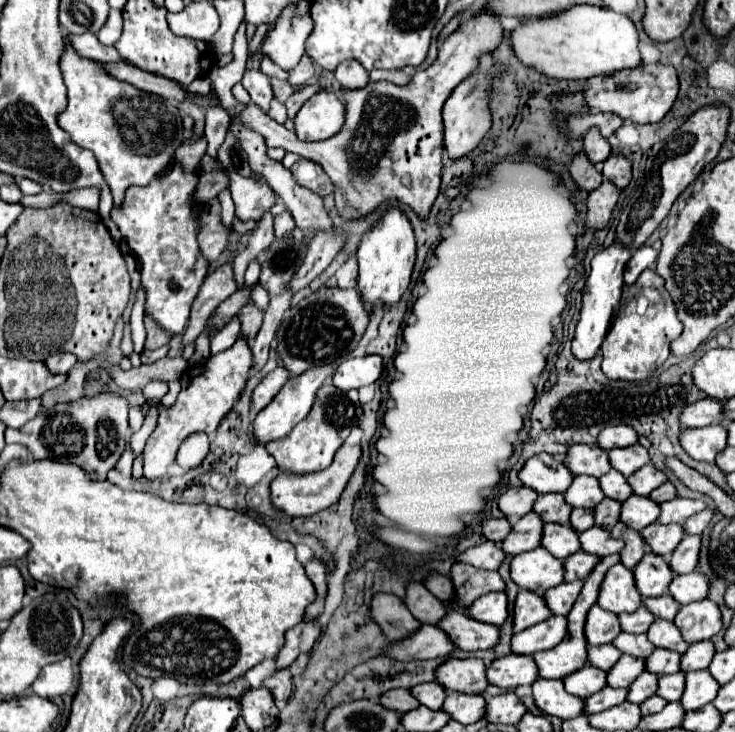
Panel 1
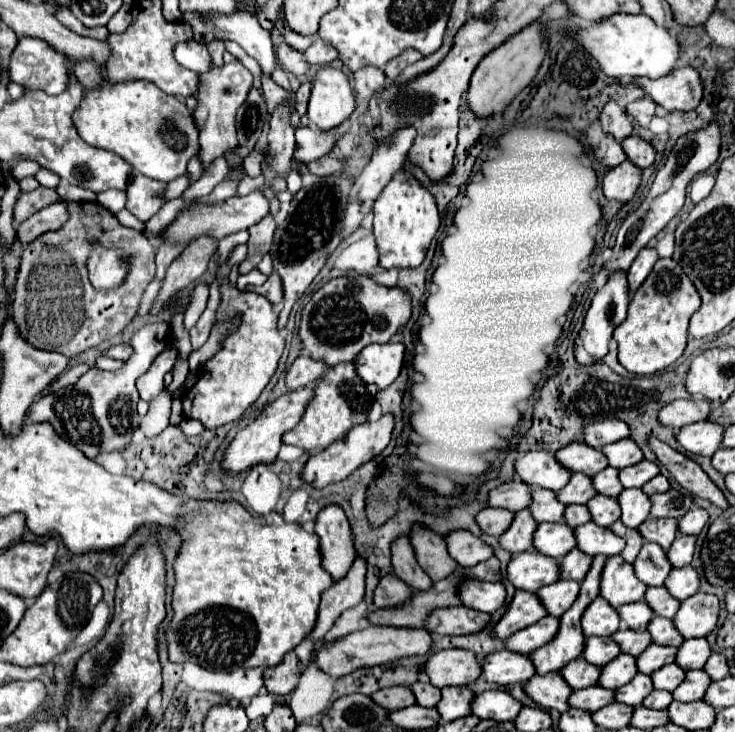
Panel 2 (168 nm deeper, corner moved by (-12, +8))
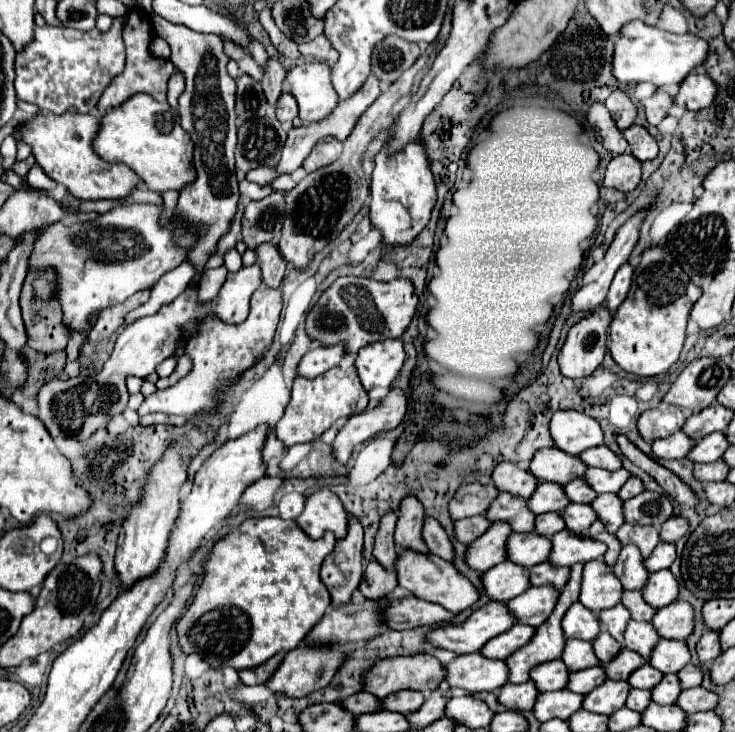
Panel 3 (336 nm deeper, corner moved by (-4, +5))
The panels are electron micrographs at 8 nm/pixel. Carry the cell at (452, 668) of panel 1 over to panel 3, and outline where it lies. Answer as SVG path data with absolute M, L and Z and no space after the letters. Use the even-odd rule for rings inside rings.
M418 653L418 655L400 655L400 657L388 657L376 661L364 675L362 675L362 691L384 699L390 693L402 691L402 689L414 689L414 691L434 691L440 683L444 681L444 665L428 655L428 653Z

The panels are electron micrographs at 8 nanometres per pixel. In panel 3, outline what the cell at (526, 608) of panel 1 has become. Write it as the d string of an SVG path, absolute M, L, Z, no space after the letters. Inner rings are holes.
M490 601L478 611L474 611L460 625L442 625L434 627L426 633L426 641L438 649L452 651L456 655L476 653L482 649L486 641L508 631L512 627L512 617L508 617L508 609L504 603Z

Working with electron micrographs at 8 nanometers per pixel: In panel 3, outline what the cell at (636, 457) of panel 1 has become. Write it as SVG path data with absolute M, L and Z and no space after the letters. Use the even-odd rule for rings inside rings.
M606 445L586 449L584 453L578 455L578 459L582 463L586 463L588 467L600 467L600 469L606 469L606 471L616 471L616 469L622 467L620 459Z

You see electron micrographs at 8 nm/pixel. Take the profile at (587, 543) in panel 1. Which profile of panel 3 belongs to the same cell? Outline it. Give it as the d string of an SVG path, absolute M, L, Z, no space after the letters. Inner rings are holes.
M568 529L554 533L550 541L552 551L548 561L554 567L572 567L574 563L586 563L604 557L604 545L600 545L600 541L590 541L586 535L568 533Z

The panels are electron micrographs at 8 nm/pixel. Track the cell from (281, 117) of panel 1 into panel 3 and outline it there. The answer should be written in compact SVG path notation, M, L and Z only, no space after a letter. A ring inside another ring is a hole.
M252 39L252 41L250 41L250 53L252 53L252 57L256 59L256 63L258 63L258 65L264 69L264 61L268 59L268 53L266 53L264 45L262 45L260 41Z

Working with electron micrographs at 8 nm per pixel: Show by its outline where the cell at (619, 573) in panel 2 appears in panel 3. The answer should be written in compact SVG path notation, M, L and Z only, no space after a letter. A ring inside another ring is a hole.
M588 561L582 573L582 591L580 603L590 611L602 611L620 603L622 585L618 577L612 573L612 567L604 565L604 561Z

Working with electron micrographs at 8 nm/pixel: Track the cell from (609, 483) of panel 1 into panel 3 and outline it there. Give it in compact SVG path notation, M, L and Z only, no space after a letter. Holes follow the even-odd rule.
M576 479L576 481L570 481L568 485L564 485L564 493L570 501L578 499L576 503L590 503L596 497L596 493L592 493L592 489L588 489L588 483L584 479Z

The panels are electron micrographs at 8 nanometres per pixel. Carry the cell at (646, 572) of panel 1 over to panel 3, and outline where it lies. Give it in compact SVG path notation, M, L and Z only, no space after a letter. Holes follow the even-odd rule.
M636 545L622 547L620 557L612 569L624 589L642 589L644 581L648 581L648 571L644 569L644 559L640 557Z

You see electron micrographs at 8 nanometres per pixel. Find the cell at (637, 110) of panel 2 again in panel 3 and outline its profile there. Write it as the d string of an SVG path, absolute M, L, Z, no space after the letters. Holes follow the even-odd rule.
M658 91L654 93L652 97L644 99L642 101L644 109L646 109L646 119L650 125L658 125L664 117L666 117L666 111L674 105L674 97L664 93L664 91Z

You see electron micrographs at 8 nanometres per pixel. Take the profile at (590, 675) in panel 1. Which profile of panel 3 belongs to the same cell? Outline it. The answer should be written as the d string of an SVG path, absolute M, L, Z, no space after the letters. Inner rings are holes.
M560 659L554 661L546 661L536 665L530 671L530 681L534 681L538 691L556 691L556 689L564 689L566 681L568 681L568 669L564 669Z

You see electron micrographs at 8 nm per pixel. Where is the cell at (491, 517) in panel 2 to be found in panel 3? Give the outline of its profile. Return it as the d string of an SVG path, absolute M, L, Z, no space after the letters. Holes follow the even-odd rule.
M476 515L476 517L468 517L468 519L458 519L454 523L454 535L460 543L470 545L476 537L480 537L486 529L490 527L490 521L484 515Z

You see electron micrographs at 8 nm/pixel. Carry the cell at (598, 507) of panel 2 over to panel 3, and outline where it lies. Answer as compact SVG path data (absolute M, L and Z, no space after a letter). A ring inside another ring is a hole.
M568 503L568 507L560 515L566 523L566 529L570 529L572 533L586 533L588 525L592 525L592 521L596 521L596 513L590 509L590 505Z

